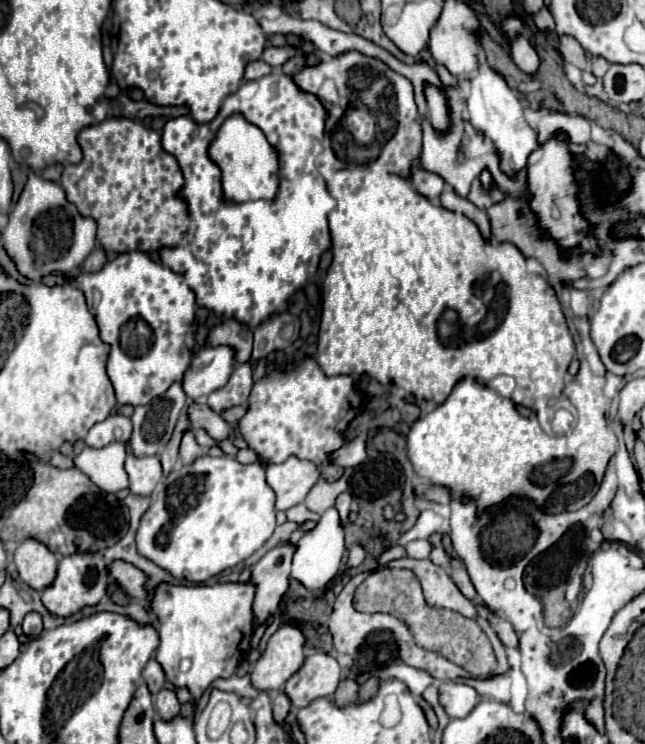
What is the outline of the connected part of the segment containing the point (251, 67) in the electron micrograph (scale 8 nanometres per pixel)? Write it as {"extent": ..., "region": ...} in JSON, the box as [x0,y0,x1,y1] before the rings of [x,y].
{"extent":[245,60,273,80],"region":[[[255,60],[255,62],[247,64],[245,80],[257,80],[257,78],[263,78],[263,76],[267,76],[271,72],[273,72],[273,68],[269,64],[265,64],[263,60]]]}

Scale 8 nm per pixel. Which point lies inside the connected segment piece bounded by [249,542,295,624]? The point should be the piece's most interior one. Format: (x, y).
(270, 576)

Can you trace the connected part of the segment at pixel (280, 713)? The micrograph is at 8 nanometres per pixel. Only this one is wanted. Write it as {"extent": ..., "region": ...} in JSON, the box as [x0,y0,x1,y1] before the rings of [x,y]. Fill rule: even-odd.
{"extent":[273,692,291,724],"region":[[[279,692],[279,694],[275,696],[275,700],[273,700],[273,718],[281,724],[281,722],[285,720],[285,716],[287,716],[289,708],[291,708],[289,696],[287,696],[285,692]]]}

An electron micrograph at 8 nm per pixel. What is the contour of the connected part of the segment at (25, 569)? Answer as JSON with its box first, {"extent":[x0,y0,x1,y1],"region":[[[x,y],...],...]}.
{"extent":[13,540,57,590],"region":[[[23,540],[13,552],[13,562],[17,566],[19,578],[25,584],[31,584],[35,590],[43,590],[47,584],[51,584],[51,580],[55,580],[57,558],[39,540]]]}

